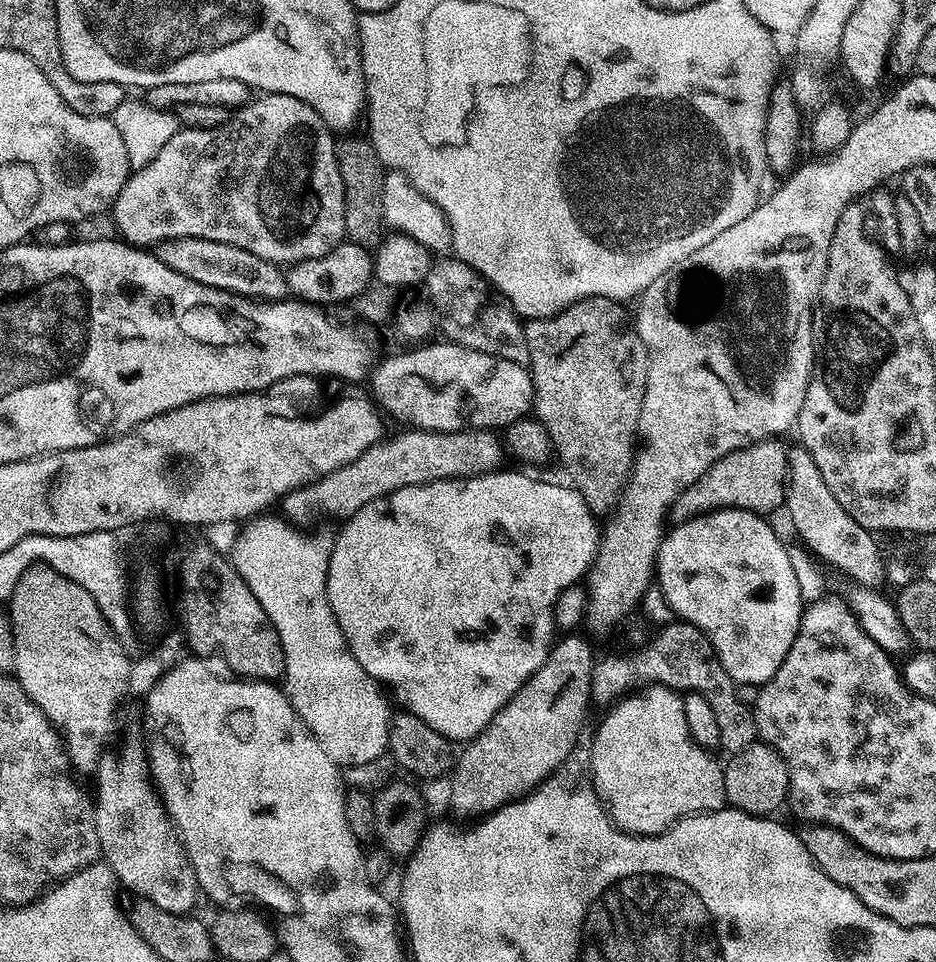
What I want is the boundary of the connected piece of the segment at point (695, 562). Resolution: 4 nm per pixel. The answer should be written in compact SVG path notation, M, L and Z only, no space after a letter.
M722 508L719 512L708 512L704 516L696 516L692 520L687 520L685 524L677 524L665 535L664 541L660 544L656 555L654 576L662 594L665 595L666 602L683 623L692 624L706 634L706 638L714 646L718 662L722 662L726 674L730 674L730 678L736 681L737 685L759 686L765 684L778 670L778 666L782 666L786 654L790 654L790 646L794 646L796 641L796 635L800 629L800 618L804 614L806 604L805 601L800 601L802 581L794 574L793 553L790 554L787 550L789 549L786 544L775 537L775 531L771 529L767 519L755 512L747 512L745 508Z

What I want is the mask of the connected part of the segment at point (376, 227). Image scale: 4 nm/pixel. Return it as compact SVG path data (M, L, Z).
M348 136L336 145L338 170L344 183L344 230L351 243L372 250L385 239L386 225L382 210L382 194L386 169L374 150L371 139L360 136Z

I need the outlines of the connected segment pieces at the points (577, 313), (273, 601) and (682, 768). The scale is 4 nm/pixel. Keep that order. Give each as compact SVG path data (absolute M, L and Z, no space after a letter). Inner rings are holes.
M591 296L585 300L579 300L564 308L556 316L547 316L544 320L528 320L524 324L524 333L528 339L530 350L530 362L527 367L532 374L532 406L535 419L550 434L555 455L560 455L564 468L568 471L571 487L580 493L586 506L592 511L593 516L604 518L617 507L628 480L632 477L632 470L638 455L638 433L640 431L640 415L644 405L646 394L646 378L648 377L648 347L642 342L642 338L636 333L633 321L630 319L630 312L627 312L625 305L619 300L611 300L605 296Z
M261 514L245 523L232 544L230 559L232 565L242 574L246 586L262 602L266 618L278 630L284 655L282 691L294 706L298 718L311 732L312 737L322 746L324 753L335 763L348 768L360 768L372 764L380 755L388 752L394 708L388 705L389 697L380 681L375 680L354 658L346 638L330 610L328 601L328 553L316 540L302 536L286 520L270 514Z
M650 684L625 695L615 701L607 709L604 721L600 724L600 729L596 732L596 737L592 740L590 747L590 771L592 774L592 784L596 788L596 793L600 803L608 812L608 817L624 832L631 832L634 836L658 836L661 832L667 832L672 825L680 820L685 820L688 816L698 816L705 812L718 812L725 807L724 798L724 769L721 761L716 761L711 751L703 748L701 744L696 744L690 734L690 726L686 726L686 710L684 709L684 696L677 692L675 688L666 688L663 684Z

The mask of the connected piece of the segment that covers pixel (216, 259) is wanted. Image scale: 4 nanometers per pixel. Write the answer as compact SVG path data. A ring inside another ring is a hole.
M210 239L171 240L161 245L158 255L172 270L200 285L236 292L261 302L277 302L290 294L287 273L279 265L229 243L211 242Z

